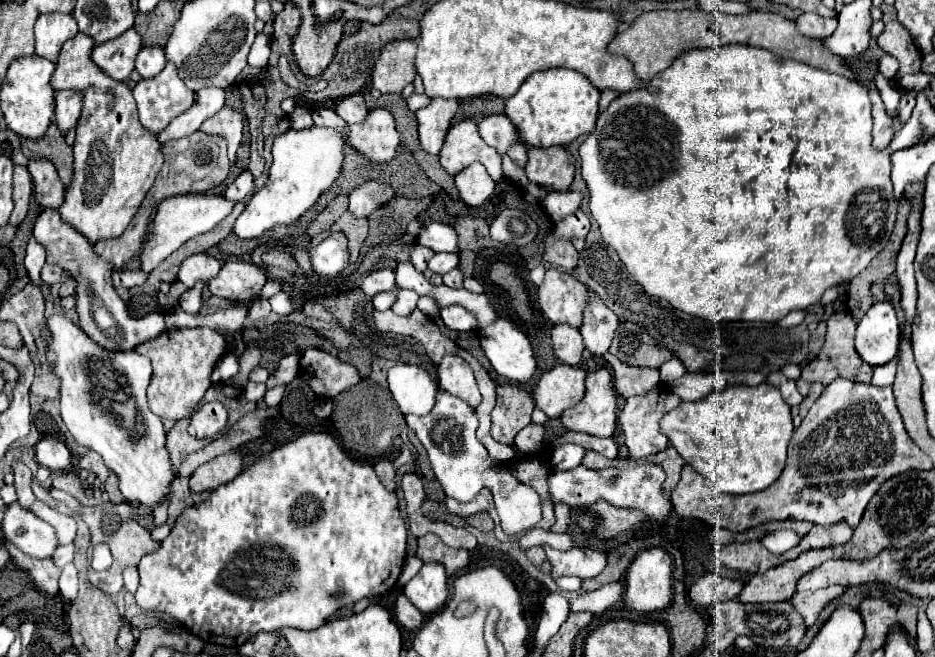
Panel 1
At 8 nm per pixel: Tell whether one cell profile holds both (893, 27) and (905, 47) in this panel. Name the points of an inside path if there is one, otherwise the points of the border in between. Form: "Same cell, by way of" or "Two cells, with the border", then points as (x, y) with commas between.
Same cell, by way of (896, 37)

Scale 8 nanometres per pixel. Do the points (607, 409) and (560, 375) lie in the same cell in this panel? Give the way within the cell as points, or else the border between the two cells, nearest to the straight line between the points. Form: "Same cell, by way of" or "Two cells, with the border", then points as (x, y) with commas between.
Two cells, with the border (560, 419), (561, 414), (567, 408), (571, 408), (571, 406), (578, 404), (581, 401), (581, 398), (585, 395), (584, 379), (586, 378), (587, 373)

